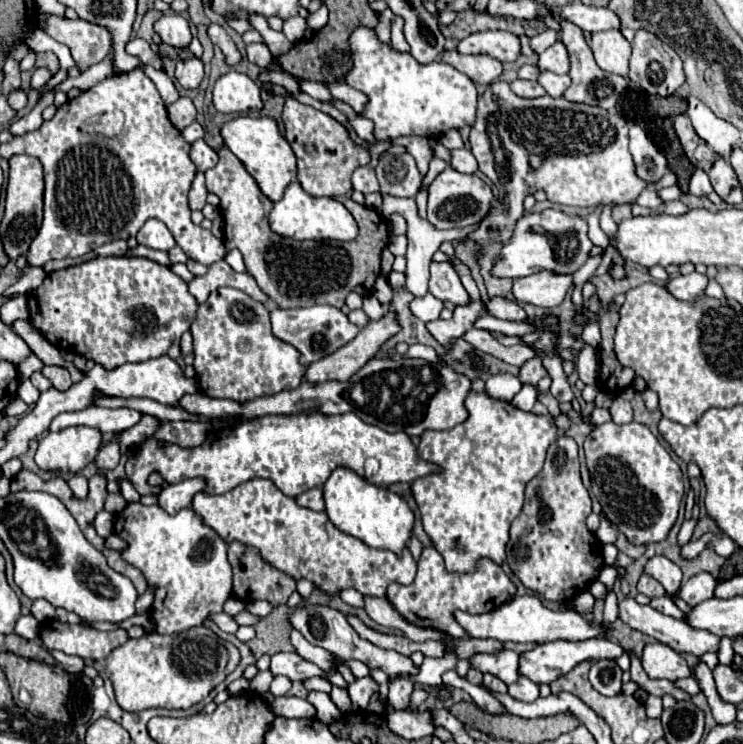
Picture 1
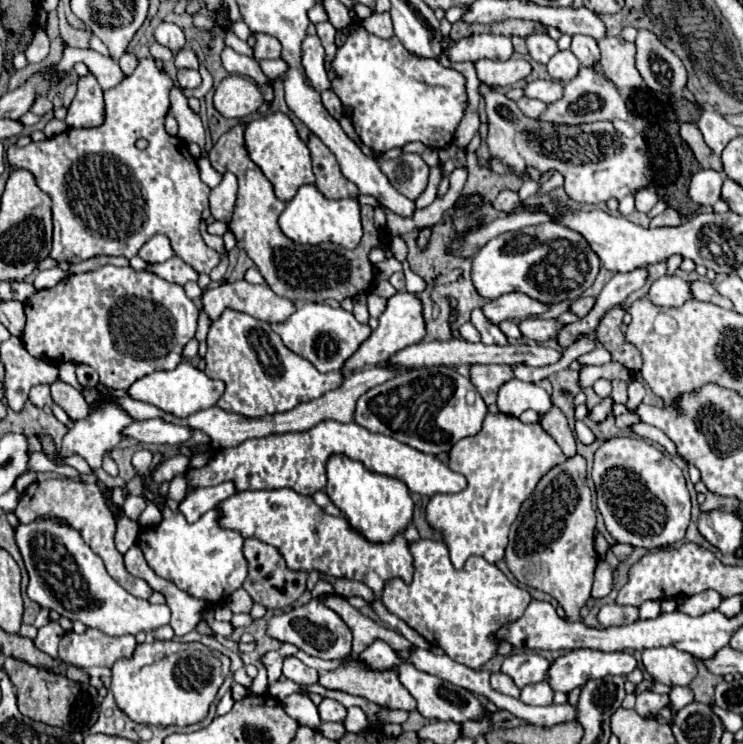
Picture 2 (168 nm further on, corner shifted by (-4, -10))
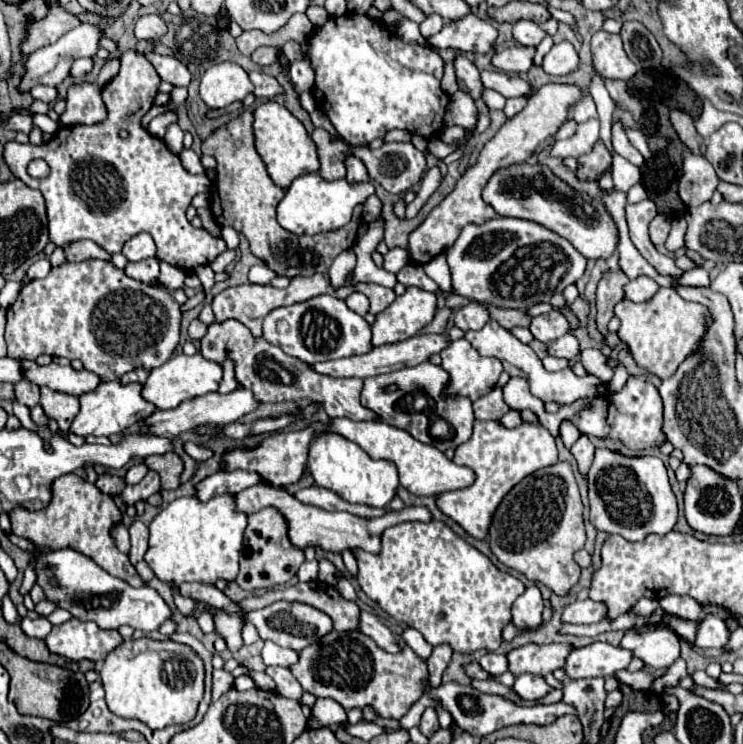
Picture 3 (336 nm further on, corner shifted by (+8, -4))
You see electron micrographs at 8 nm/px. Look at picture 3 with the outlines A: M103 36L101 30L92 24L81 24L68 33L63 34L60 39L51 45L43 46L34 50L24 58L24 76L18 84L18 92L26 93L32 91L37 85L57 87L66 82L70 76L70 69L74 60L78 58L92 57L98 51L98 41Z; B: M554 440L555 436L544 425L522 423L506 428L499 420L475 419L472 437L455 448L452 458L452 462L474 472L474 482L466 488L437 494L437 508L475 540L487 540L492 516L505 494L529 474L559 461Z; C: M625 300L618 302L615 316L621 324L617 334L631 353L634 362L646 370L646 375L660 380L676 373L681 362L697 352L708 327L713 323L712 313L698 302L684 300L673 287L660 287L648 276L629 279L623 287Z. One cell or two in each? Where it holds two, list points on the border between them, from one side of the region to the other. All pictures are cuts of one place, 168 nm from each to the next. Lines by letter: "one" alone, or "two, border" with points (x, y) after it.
A: one
B: one
C: two, border (661, 287), (646, 301), (636, 302), (625, 299)

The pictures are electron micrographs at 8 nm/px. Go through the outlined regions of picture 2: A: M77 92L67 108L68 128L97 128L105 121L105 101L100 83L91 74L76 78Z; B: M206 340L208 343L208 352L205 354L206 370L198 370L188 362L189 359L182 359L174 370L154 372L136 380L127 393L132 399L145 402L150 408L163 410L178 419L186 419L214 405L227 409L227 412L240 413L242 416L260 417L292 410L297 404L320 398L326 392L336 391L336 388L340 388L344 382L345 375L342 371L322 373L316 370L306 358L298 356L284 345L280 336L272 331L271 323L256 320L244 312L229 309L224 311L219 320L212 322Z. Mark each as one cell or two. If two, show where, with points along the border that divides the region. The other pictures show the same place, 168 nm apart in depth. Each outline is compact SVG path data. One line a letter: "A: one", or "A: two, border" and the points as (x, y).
A: one
B: two, border (204, 371), (210, 377), (220, 379), (224, 383), (223, 393), (217, 400), (217, 404)

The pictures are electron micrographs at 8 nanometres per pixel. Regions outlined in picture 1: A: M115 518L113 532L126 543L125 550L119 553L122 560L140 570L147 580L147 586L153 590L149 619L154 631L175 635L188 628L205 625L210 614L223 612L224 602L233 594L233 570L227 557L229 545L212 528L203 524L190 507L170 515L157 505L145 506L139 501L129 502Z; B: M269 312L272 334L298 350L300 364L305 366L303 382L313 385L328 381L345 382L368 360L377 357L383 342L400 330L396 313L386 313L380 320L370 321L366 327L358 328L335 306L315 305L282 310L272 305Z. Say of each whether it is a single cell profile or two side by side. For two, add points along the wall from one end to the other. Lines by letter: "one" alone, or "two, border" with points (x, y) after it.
A: one
B: two, border (361, 328), (353, 338), (341, 347), (316, 361), (312, 361), (305, 367)

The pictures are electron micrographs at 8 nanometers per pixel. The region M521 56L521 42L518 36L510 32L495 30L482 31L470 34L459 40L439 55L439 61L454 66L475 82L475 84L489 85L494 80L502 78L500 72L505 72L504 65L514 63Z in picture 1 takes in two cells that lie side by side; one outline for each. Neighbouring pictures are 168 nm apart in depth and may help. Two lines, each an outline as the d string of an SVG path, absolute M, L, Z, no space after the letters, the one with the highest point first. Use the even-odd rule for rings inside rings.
M495 30L470 34L455 43L460 54L487 54L502 62L514 63L521 56L521 42L518 36L510 32Z
M452 45L439 55L439 61L454 66L475 82L475 84L489 85L494 80L502 78L500 72L505 72L502 62L487 54L460 54L455 45Z

